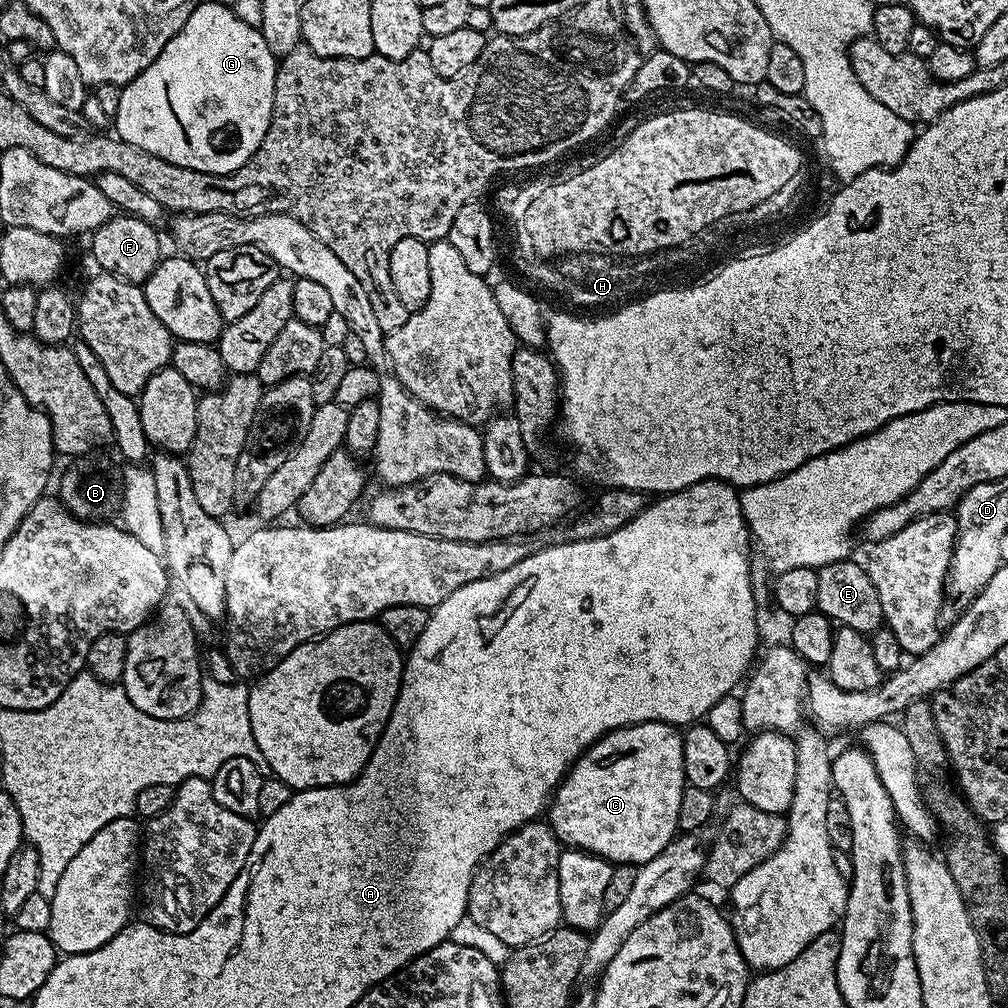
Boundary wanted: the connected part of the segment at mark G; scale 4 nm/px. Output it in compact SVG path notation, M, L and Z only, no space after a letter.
M201 2L186 18L182 30L166 42L162 54L120 89L114 132L151 156L215 176L225 176L240 167L258 150L272 117L272 99L278 58L266 46L259 28L246 26L225 4Z

